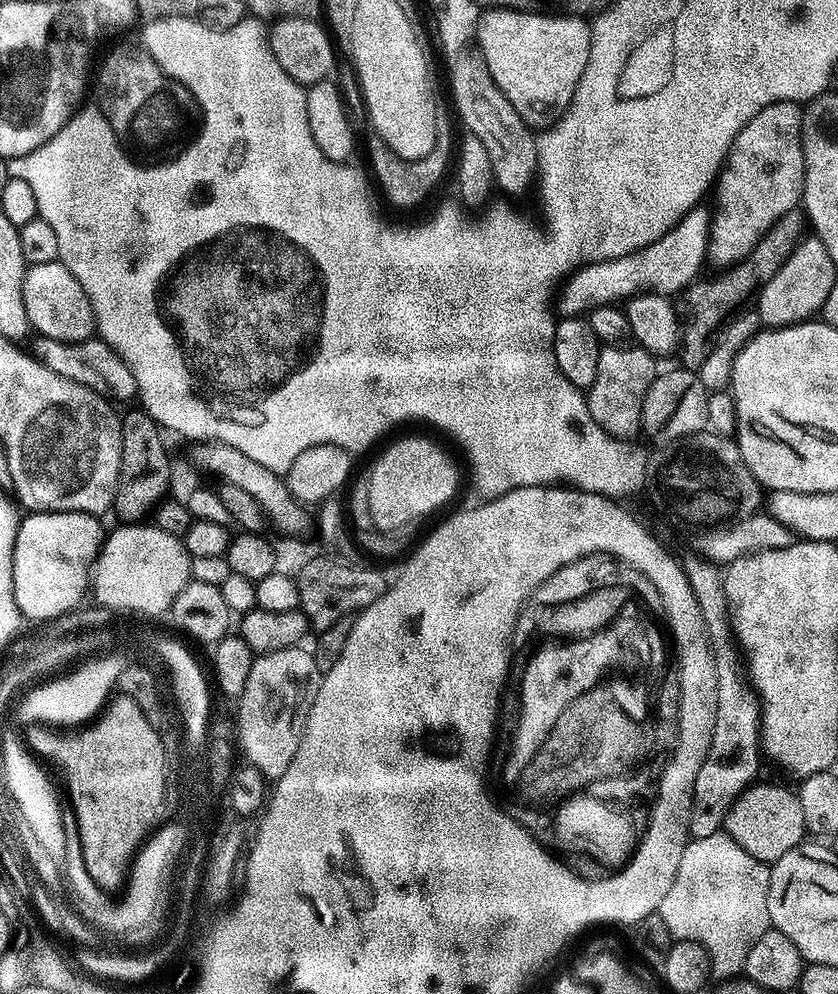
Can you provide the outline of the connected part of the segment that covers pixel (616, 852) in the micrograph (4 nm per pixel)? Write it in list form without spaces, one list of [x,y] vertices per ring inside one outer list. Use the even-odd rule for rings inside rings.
[[[577,794],[570,800],[563,812],[560,812],[560,819],[557,820],[557,837],[563,850],[575,856],[588,856],[597,865],[610,862],[620,863],[624,856],[635,851],[638,843],[638,828],[636,828],[629,817],[629,813],[606,804],[590,794]]]

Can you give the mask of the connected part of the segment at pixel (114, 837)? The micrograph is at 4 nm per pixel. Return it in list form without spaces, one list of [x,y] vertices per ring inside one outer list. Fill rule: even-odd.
[[[116,700],[116,704],[108,708],[108,716],[100,718],[100,724],[96,724],[92,732],[64,736],[55,727],[32,724],[23,729],[22,739],[41,761],[49,760],[64,775],[66,796],[76,796],[76,809],[80,811],[80,845],[82,858],[86,862],[86,874],[94,878],[101,892],[119,893],[129,877],[133,857],[148,839],[149,827],[160,809],[160,744],[156,744],[152,728],[144,724],[140,708],[136,708],[132,700]]]

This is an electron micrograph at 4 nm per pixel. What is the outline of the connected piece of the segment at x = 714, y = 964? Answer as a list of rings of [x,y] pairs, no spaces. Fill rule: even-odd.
[[[719,831],[710,838],[689,839],[688,845],[682,850],[682,862],[678,862],[678,874],[674,874],[674,882],[670,882],[670,890],[666,890],[666,898],[662,898],[658,911],[662,922],[666,922],[666,930],[670,930],[673,941],[689,940],[701,944],[708,951],[713,977],[736,978],[743,973],[750,946],[754,946],[754,942],[758,942],[758,938],[762,938],[762,934],[766,934],[772,927],[768,905],[769,886],[769,865],[746,854],[738,842]]]

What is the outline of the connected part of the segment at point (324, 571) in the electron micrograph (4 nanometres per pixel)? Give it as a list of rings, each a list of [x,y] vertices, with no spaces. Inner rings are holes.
[[[314,558],[306,562],[296,577],[296,585],[300,591],[300,611],[304,613],[309,625],[317,633],[325,632],[334,622],[343,616],[352,616],[369,608],[383,594],[386,580],[380,572],[372,568],[364,568],[357,562],[352,569],[343,568],[342,562],[329,559]]]

